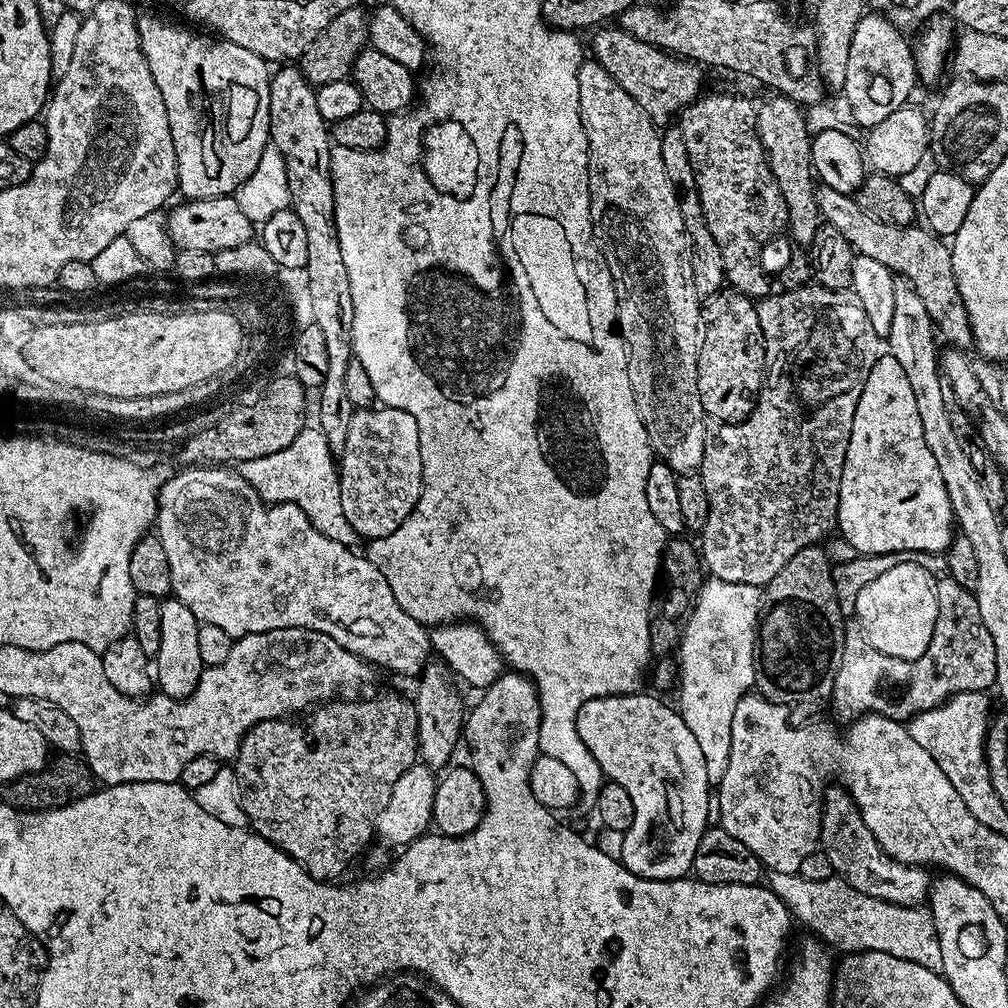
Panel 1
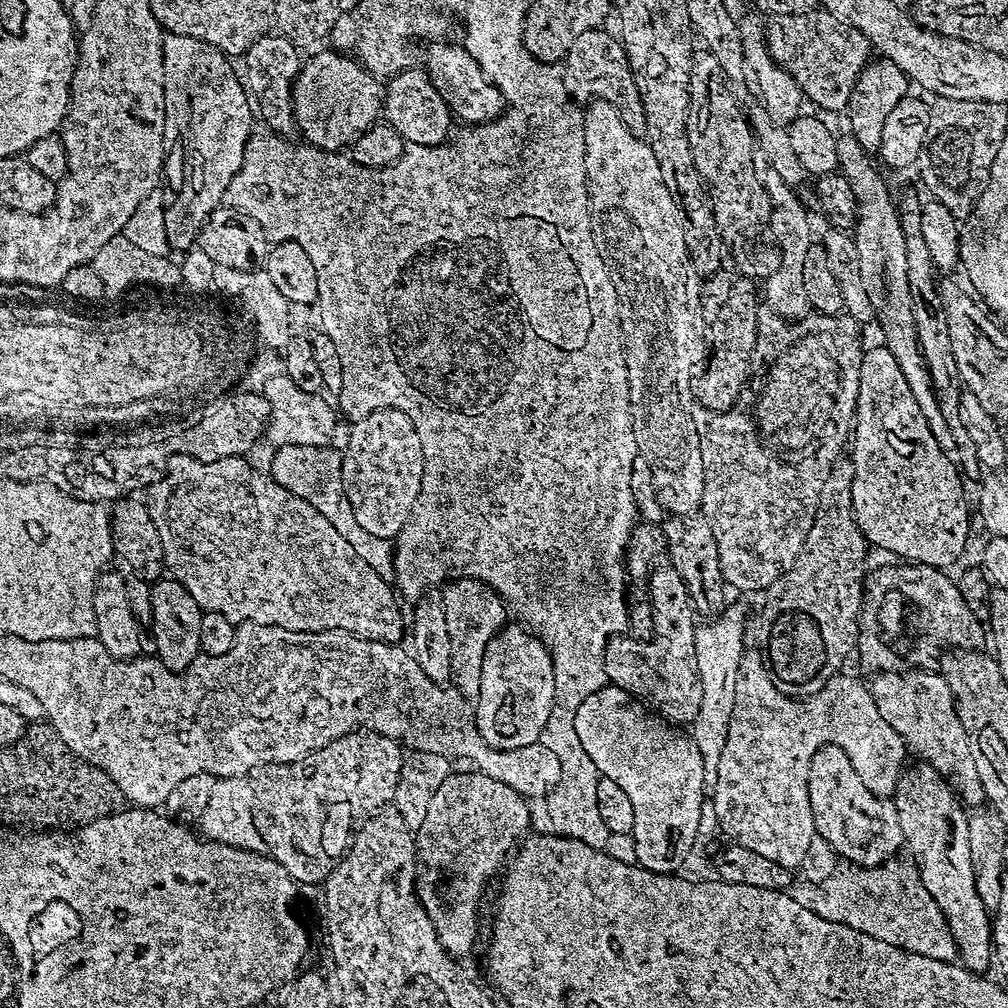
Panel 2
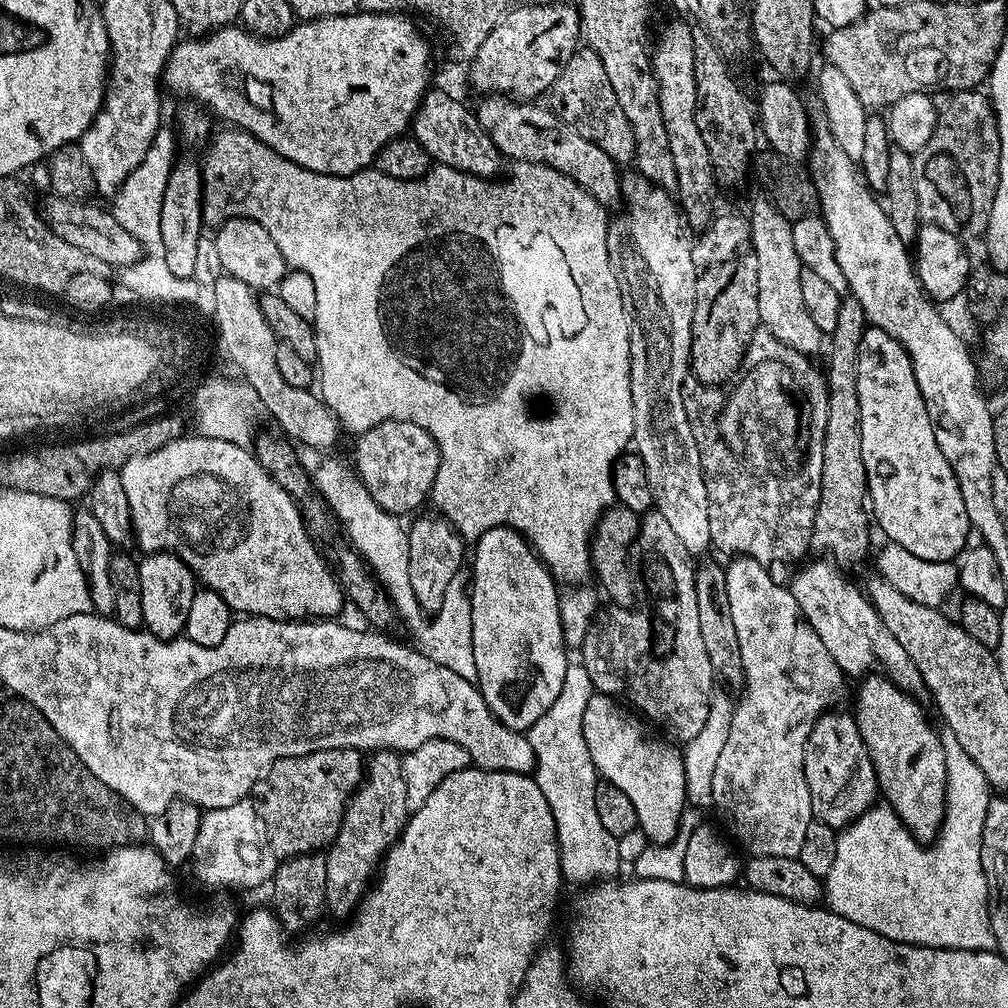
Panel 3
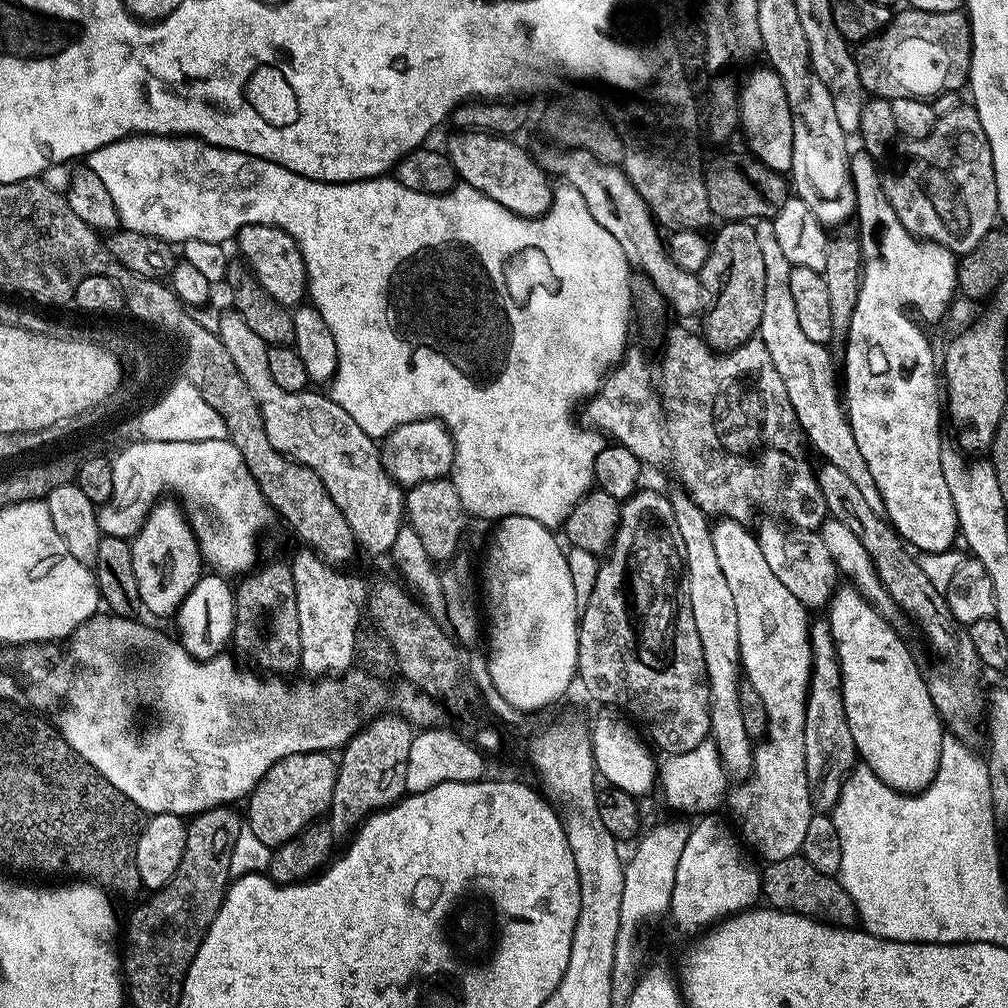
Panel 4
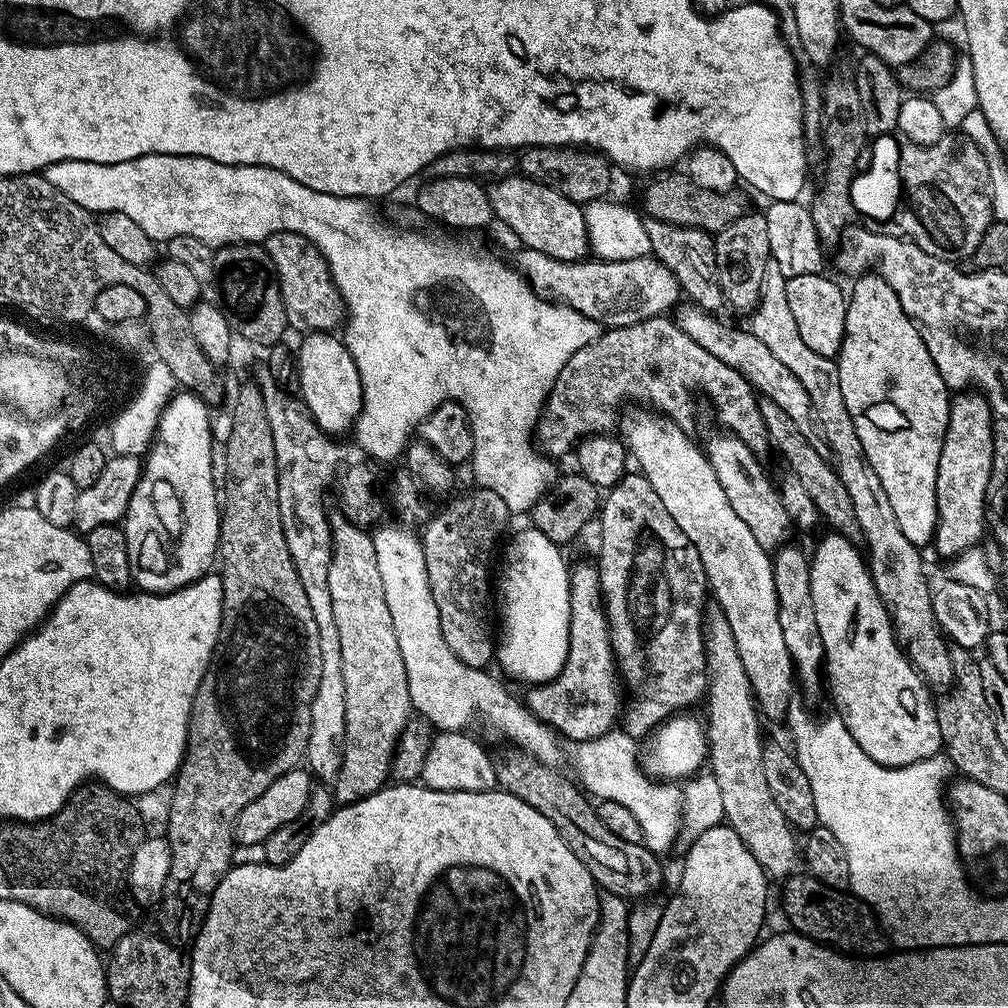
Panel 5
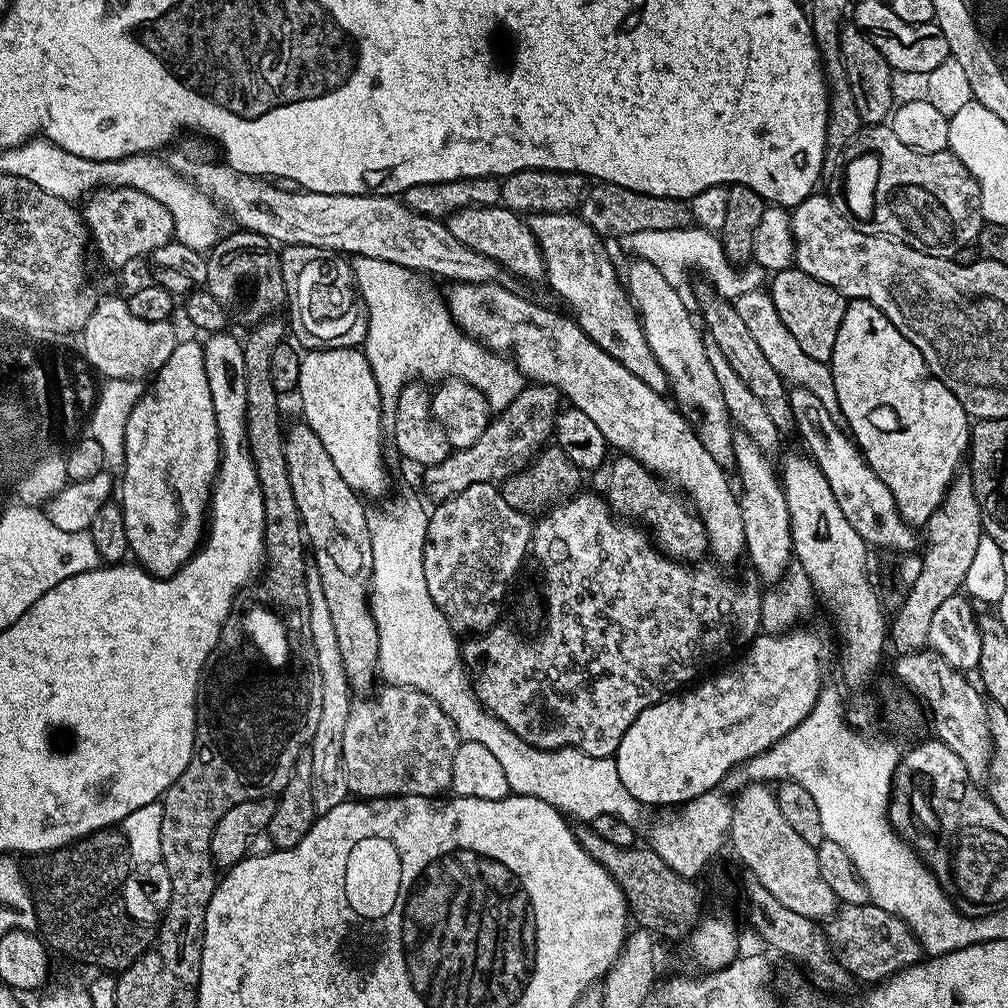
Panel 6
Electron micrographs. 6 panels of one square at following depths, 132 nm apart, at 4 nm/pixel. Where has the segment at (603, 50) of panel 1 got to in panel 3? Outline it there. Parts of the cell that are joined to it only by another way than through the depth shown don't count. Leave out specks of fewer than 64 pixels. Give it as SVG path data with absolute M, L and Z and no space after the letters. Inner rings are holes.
M580 46L572 52L570 58L563 64L562 73L552 83L548 99L549 107L560 120L578 130L587 140L594 141L600 149L606 150L609 157L618 164L629 161L630 129L620 108L615 107L613 86L610 78L593 48ZM611 110L611 112L609 112ZM610 114L610 118L609 118ZM598 118L605 126L597 126ZM610 120L610 122L609 122Z

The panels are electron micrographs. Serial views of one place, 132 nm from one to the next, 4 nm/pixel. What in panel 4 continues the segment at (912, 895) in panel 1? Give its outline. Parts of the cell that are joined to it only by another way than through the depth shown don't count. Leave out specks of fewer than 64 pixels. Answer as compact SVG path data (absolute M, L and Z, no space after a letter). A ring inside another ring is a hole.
M813 619L808 637L812 647L812 677L808 683L804 723L806 778L811 807L817 813L828 814L838 802L845 779L857 763L858 753L854 738L850 734L850 722L846 722L846 706L842 702L842 673L836 643L827 619Z

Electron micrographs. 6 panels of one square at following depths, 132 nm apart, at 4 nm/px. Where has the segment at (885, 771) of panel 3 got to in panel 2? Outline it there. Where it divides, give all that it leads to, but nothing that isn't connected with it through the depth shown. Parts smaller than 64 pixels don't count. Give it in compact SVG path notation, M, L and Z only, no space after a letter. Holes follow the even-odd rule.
M916 763L918 764L913 768L911 765L901 775L900 781L896 783L894 793L898 822L902 826L902 834L906 837L906 852L912 863L916 865L918 874L922 878L922 886L926 886L930 898L934 898L934 902L938 902L938 906L946 918L948 929L956 943L959 963L972 972L984 974L989 971L987 968L991 969L994 964L992 921L989 905L981 898L976 889L976 867L970 858L969 813L944 777L940 776L928 763Z

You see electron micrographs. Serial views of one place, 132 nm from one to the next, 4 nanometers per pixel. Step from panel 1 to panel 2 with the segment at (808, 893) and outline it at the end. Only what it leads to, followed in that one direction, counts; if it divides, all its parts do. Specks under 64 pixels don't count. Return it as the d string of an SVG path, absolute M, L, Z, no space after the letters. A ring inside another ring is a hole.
M889 858L871 866L841 863L826 882L815 885L810 907L830 922L842 922L842 926L862 930L862 934L890 942L890 946L926 954L926 958L955 961L956 943L938 902L922 886L922 878L911 859L896 859L900 858Z

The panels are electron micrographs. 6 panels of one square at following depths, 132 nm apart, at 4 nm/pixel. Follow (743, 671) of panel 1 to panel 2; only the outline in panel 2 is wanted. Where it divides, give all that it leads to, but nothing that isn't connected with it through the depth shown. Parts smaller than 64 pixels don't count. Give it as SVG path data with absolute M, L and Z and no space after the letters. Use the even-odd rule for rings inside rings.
M729 603L709 624L701 623L696 630L698 650L698 674L702 678L702 710L690 725L692 741L702 750L705 785L718 782L718 758L722 758L722 746L726 746L726 734L730 730L730 714L734 710L734 682L738 678L738 666L743 658L744 612L738 605Z

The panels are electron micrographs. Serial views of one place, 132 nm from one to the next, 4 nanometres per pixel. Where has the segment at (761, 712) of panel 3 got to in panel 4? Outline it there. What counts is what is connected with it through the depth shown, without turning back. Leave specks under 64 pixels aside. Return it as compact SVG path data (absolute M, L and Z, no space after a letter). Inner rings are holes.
M720 518L711 527L714 555L718 557L718 566L722 566L722 574L726 574L726 582L730 586L730 594L734 598L734 607L738 614L742 672L747 683L758 690L766 706L768 719L768 734L755 745L752 754L752 772L737 783L740 784L737 788L735 785L727 793L726 808L728 804L733 818L736 819L735 827L746 841L747 847L753 853L756 851L758 855L765 856L765 861L771 862L797 855L803 849L806 829L810 826L810 797L804 753L806 698L808 683L812 677L812 647L808 637L810 615L804 609L807 608L805 601L794 598L794 594L790 594L790 590L786 590L786 586L778 582L778 577L770 571L755 535L751 531L747 532L744 529L747 527L741 521Z

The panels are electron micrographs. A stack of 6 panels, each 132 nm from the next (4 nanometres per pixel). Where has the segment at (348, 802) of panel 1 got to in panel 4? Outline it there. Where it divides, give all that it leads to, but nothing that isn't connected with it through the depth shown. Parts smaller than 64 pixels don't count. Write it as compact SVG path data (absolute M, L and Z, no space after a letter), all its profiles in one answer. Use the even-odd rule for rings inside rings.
M327 752L290 754L272 764L268 773L256 783L252 795L247 797L246 826L254 830L255 836L267 848L275 849L277 844L285 844L331 809L337 767L337 757Z

